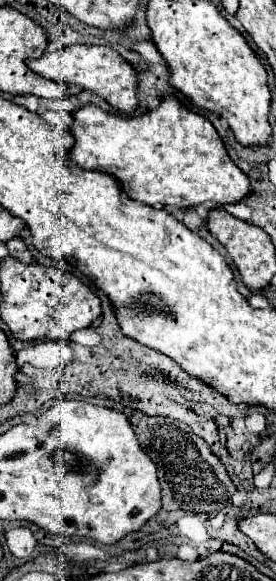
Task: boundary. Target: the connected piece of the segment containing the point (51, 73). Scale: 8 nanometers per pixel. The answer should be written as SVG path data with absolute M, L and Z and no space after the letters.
M70 45L62 47L56 53L44 53L40 59L32 59L30 69L46 79L60 83L74 83L88 91L102 95L114 109L122 113L134 113L138 107L138 71L128 63L118 51L108 45Z

